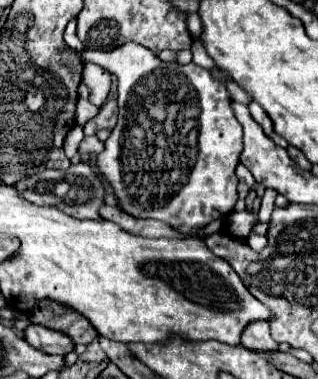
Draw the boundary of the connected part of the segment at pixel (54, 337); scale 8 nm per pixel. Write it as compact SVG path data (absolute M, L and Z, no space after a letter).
M28 325L24 331L24 339L32 347L48 355L68 355L74 349L74 343L70 341L68 335L40 327L40 325Z

